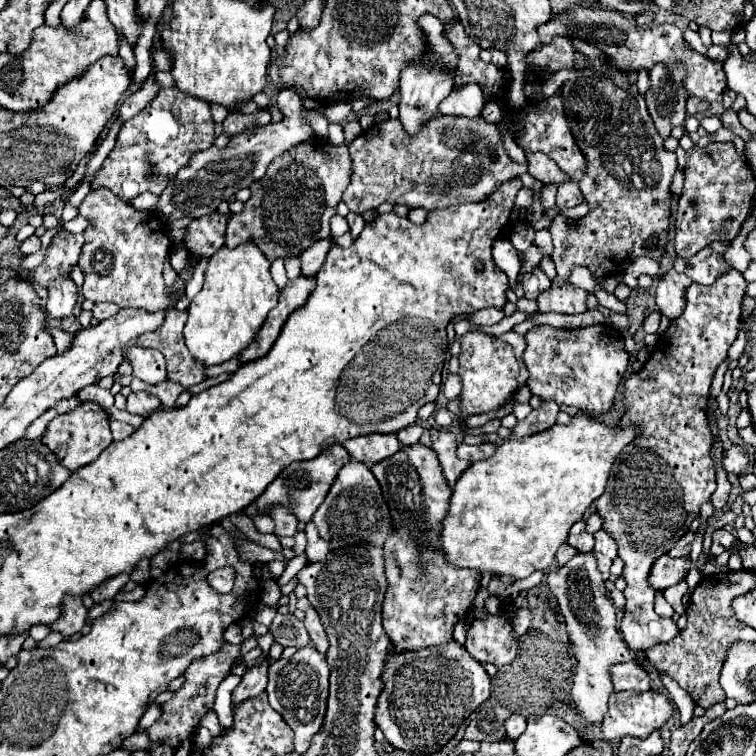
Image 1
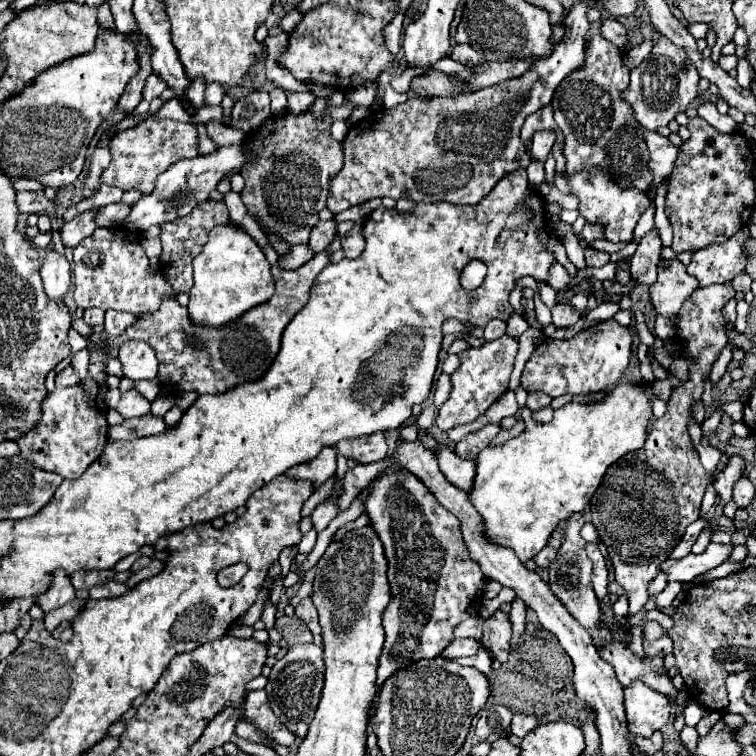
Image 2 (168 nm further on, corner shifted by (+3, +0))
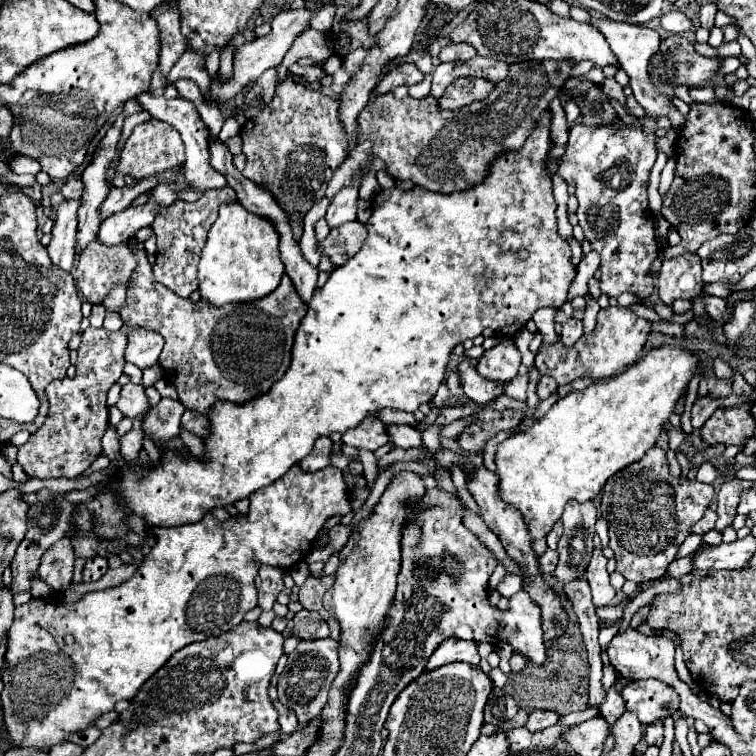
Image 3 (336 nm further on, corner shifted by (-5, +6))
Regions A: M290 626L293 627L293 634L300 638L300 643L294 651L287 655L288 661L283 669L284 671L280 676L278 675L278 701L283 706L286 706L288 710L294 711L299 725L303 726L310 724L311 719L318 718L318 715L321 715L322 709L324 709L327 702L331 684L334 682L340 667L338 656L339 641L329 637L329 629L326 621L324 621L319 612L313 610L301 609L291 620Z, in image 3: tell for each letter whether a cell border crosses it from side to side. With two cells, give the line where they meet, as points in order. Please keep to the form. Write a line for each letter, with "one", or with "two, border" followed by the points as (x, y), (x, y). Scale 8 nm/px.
A: two, border (328, 637), (314, 639), (300, 640)

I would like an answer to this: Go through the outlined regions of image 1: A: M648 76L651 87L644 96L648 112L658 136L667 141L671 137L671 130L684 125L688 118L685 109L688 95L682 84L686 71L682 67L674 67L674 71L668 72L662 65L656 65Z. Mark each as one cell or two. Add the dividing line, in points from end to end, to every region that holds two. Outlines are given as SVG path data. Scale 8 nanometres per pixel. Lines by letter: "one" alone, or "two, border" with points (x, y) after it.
A: one

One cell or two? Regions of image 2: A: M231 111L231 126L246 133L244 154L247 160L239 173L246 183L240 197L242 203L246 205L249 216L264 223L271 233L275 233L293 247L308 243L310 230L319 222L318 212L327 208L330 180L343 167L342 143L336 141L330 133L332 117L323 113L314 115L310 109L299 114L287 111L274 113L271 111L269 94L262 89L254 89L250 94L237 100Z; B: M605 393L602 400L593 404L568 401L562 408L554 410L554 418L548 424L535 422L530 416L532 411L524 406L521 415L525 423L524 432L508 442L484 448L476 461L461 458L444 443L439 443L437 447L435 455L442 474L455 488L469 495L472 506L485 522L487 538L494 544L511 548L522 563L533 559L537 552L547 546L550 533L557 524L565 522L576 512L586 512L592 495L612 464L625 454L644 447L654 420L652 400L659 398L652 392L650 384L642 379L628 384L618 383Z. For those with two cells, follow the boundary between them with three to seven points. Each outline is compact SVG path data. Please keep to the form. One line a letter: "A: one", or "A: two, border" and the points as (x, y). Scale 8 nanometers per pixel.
A: two, border (275, 113), (260, 124), (246, 133)
B: two, border (475, 461), (475, 475), (470, 494)

